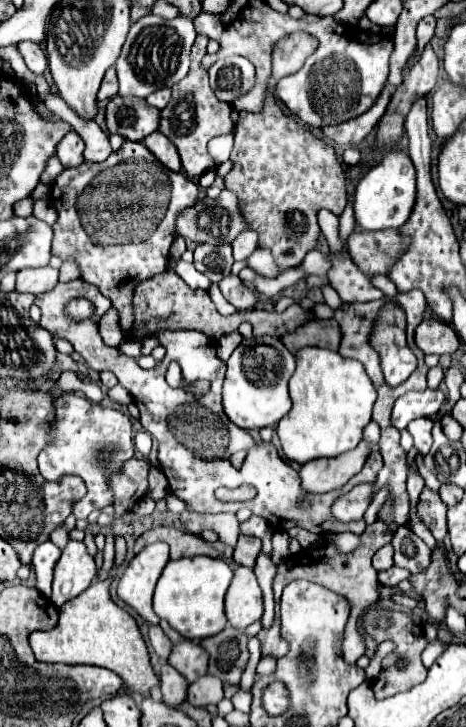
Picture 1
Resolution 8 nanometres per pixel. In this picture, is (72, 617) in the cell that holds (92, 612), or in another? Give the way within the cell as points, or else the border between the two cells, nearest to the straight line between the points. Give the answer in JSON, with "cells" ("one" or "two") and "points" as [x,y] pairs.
{"cells":"one","points":[[83,621]]}

